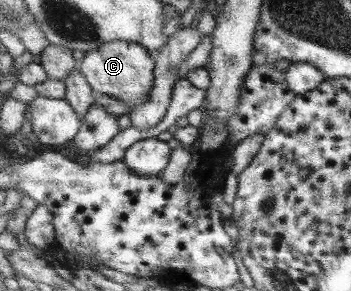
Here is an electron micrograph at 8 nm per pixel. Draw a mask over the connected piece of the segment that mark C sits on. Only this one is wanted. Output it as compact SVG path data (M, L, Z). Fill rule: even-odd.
M115 40L85 53L80 71L96 92L125 102L131 110L148 102L156 82L156 57L143 45L129 40Z

